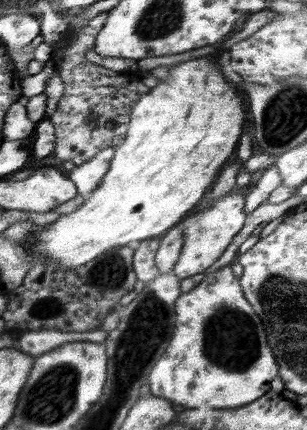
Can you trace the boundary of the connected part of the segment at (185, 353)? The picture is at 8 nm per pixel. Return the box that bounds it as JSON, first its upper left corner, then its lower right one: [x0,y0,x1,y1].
[148,266,278,409]

